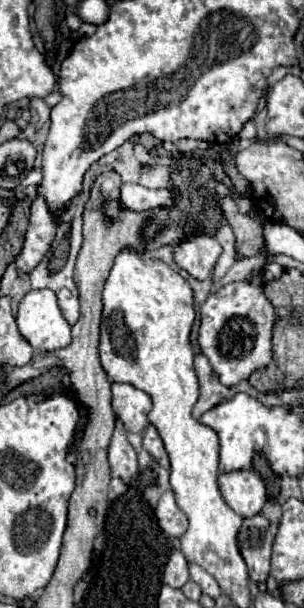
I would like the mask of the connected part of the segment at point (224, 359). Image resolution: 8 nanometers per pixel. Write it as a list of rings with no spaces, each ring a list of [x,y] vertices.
[[[246,280],[230,282],[208,296],[202,306],[198,344],[224,386],[236,386],[248,380],[252,372],[270,364],[274,316],[274,306],[266,298],[262,284],[250,284]]]

